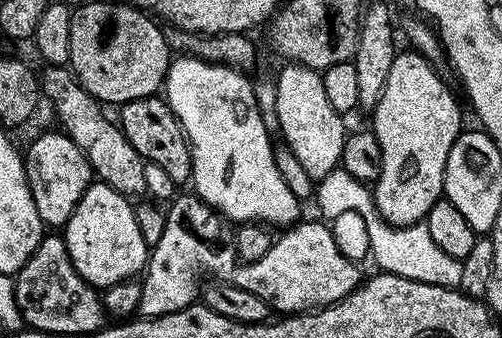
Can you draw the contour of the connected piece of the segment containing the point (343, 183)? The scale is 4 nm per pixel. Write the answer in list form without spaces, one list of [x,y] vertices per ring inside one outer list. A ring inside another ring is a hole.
[[[341,166],[334,168],[332,174],[328,174],[316,184],[316,201],[318,208],[332,218],[336,214],[344,214],[344,210],[356,210],[364,222],[368,222],[368,242],[370,243],[370,256],[379,265],[383,272],[391,272],[404,278],[412,278],[416,282],[428,282],[445,288],[458,288],[460,282],[460,270],[462,261],[444,254],[436,242],[432,242],[432,234],[428,234],[428,226],[425,222],[409,224],[406,228],[396,228],[387,224],[385,218],[378,212],[374,204],[373,191],[367,185],[352,178]]]

